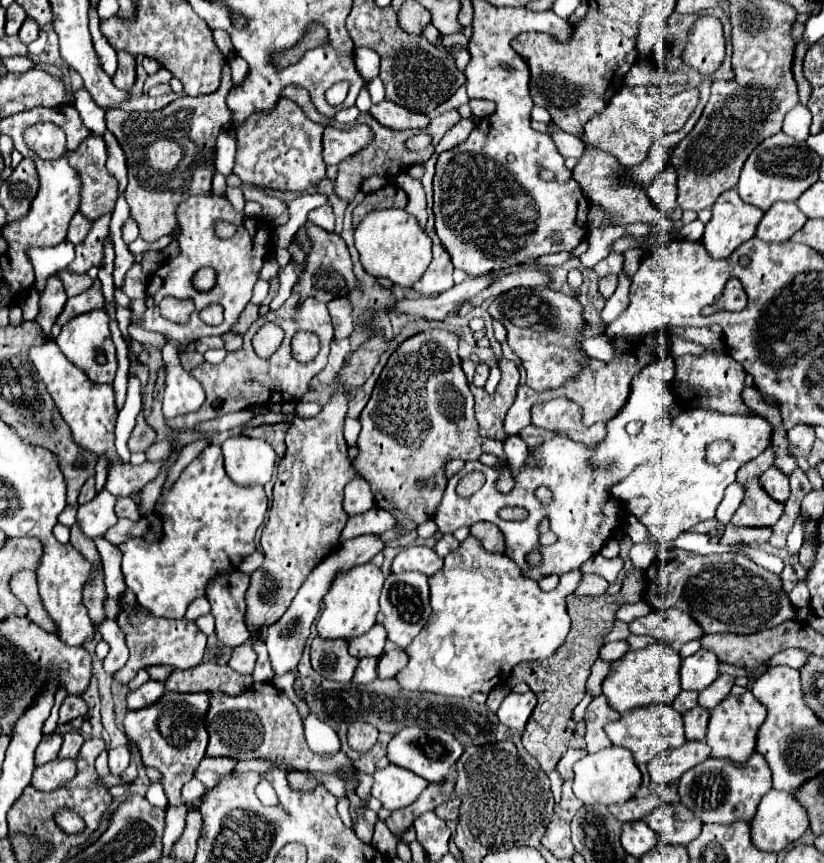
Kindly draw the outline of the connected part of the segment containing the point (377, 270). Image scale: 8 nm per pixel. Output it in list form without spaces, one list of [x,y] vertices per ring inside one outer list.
[[[376,209],[368,213],[354,231],[354,247],[368,275],[386,277],[400,287],[412,287],[432,261],[430,237],[404,209]]]

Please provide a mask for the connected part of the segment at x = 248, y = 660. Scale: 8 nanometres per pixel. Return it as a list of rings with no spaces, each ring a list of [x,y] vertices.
[[[242,643],[240,647],[234,647],[232,657],[228,661],[228,667],[240,674],[252,674],[256,663],[256,651],[248,647],[248,643]]]

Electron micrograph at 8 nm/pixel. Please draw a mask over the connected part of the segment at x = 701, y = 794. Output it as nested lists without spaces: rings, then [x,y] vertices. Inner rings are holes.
[[[760,757],[760,767],[734,765],[732,761],[722,759],[708,759],[688,773],[682,775],[678,783],[680,803],[694,811],[704,823],[734,823],[734,821],[752,821],[760,799],[772,789],[772,773]]]

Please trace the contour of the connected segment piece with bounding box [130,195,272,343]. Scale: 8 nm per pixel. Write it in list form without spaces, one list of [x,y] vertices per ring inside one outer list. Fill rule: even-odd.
[[[194,195],[186,201],[182,201],[176,209],[176,219],[180,223],[180,237],[178,237],[178,243],[180,243],[180,253],[176,257],[172,257],[168,261],[168,275],[166,279],[162,281],[162,285],[158,287],[158,291],[154,291],[154,287],[148,287],[146,291],[146,311],[140,319],[136,319],[132,315],[130,319],[130,325],[138,325],[142,329],[148,329],[148,331],[156,331],[156,333],[162,333],[174,341],[180,341],[180,343],[190,343],[190,341],[198,341],[200,337],[206,337],[206,335],[224,335],[232,329],[232,325],[238,321],[238,315],[242,313],[242,309],[250,303],[250,297],[252,297],[252,287],[254,283],[258,281],[258,275],[260,275],[260,269],[264,265],[264,257],[266,253],[270,251],[270,243],[272,243],[272,231],[270,227],[260,227],[260,229],[266,229],[264,231],[264,237],[260,239],[260,243],[254,241],[252,235],[256,235],[256,229],[260,225],[260,219],[250,219],[246,217],[244,213],[236,213],[234,207],[230,205],[230,201],[226,197],[220,197],[220,195]],[[218,217],[232,217],[232,223],[238,223],[238,231],[232,239],[218,239],[214,235],[214,223]],[[200,267],[212,267],[218,275],[218,281],[216,281],[216,287],[206,291],[206,293],[200,293],[200,291],[192,291],[192,277],[194,273],[200,269]],[[166,295],[172,295],[176,299],[192,299],[196,309],[190,317],[190,323],[186,325],[176,325],[172,321],[166,321],[160,311],[158,311],[158,303],[166,297]],[[208,305],[222,305],[224,307],[224,321],[216,327],[210,327],[206,325],[202,319],[200,319],[200,311]]]

